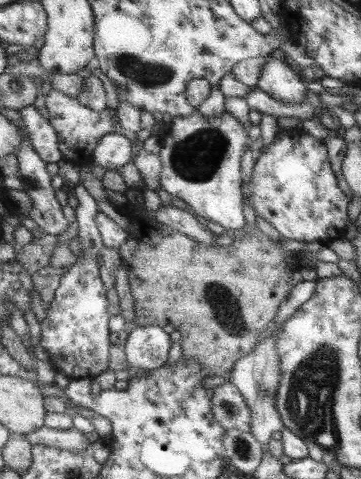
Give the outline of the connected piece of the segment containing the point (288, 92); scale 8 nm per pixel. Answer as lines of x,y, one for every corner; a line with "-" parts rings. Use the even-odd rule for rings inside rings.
270,60
257,86
277,100
302,104
308,94
305,82
295,67
288,66
283,60

